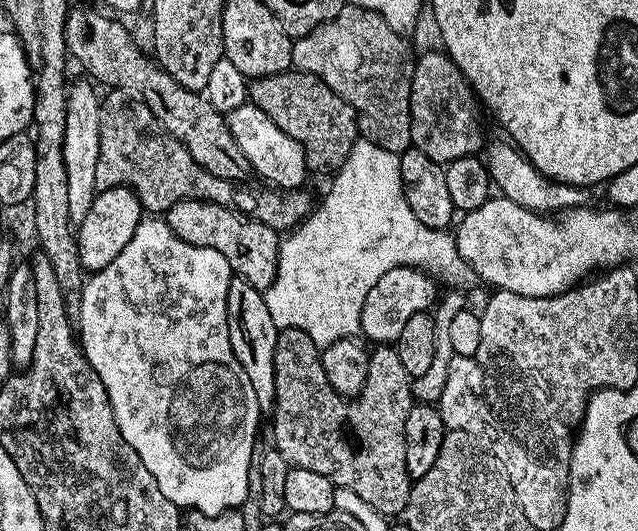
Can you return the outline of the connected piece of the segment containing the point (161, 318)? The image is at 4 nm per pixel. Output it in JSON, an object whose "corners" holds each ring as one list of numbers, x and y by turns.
{"corners":[[144,217,137,225,129,245,117,253,117,257,105,269,94,272,83,284,81,297,81,313,77,320,77,338,83,348,83,355,93,365,97,377,101,377,101,385,105,385,105,393,109,393,109,405,113,409,113,417,117,421,117,429,121,429,121,437,135,450,137,457,153,473,157,481,157,489,169,497,175,506,187,511,199,511,202,515,216,515,222,511,239,509,245,501,248,488,250,454,257,446,255,434,259,431,261,412,257,405,257,397,253,393,253,384,245,369,241,369,241,361,237,361,237,353,233,353,233,345,229,345,229,321,227,320,227,298,233,272,229,261,217,253,217,249,205,249,201,245,189,245,189,241,181,241,173,229,169,229,166,218]]}

